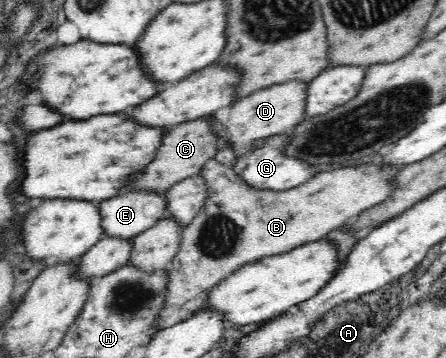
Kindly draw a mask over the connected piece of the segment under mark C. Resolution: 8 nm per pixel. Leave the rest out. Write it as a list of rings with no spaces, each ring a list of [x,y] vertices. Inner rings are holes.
[[[202,117],[172,126],[163,134],[161,144],[155,152],[155,158],[143,170],[131,174],[129,180],[123,184],[123,190],[137,189],[137,191],[145,193],[165,193],[168,188],[171,188],[171,185],[199,175],[201,166],[209,158],[215,156],[215,152],[221,144],[226,143],[228,145],[226,139],[223,140],[217,135],[213,135],[211,123]]]

